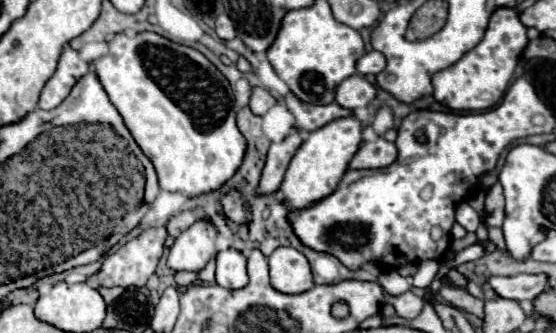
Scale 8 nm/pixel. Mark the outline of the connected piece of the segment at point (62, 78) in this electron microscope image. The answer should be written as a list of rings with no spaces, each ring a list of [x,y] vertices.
[[[66,45],[62,55],[60,55],[56,73],[48,79],[48,83],[44,85],[44,89],[40,93],[38,107],[40,109],[54,109],[54,107],[58,107],[68,97],[68,93],[72,91],[76,81],[80,77],[84,77],[90,69],[92,69],[90,63],[82,61],[78,57],[78,53],[70,45]]]

